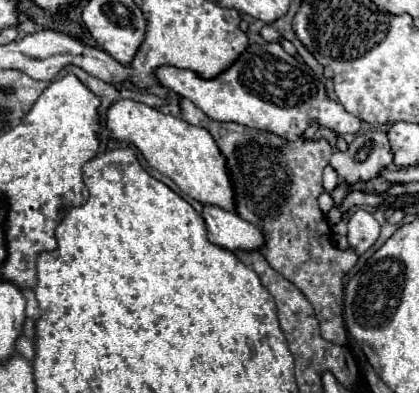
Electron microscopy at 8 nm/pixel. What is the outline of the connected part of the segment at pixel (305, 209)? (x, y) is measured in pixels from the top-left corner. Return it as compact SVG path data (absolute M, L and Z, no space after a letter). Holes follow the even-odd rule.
M180 98L180 108L182 118L192 126L206 128L226 156L236 190L236 214L262 230L266 238L262 254L268 264L286 280L294 282L294 286L308 298L320 322L322 336L338 346L346 346L348 336L342 318L344 276L358 262L358 254L354 250L334 248L330 224L318 208L318 196L324 192L322 170L332 156L332 146L326 140L300 138L288 142L272 132L232 122L216 122L186 98ZM314 274L322 276L320 286L310 282Z

